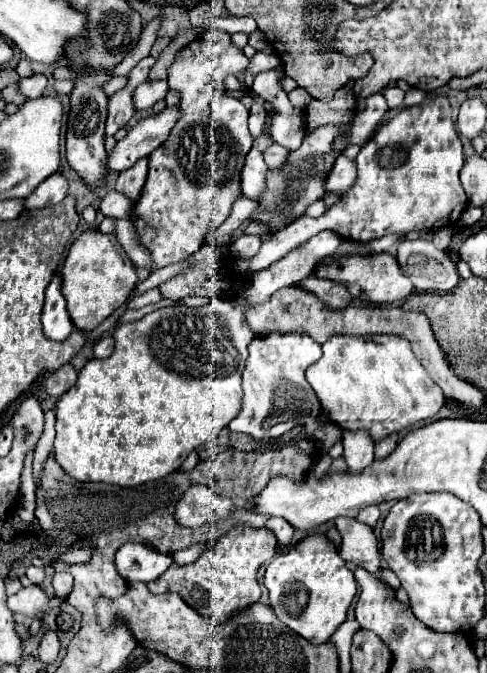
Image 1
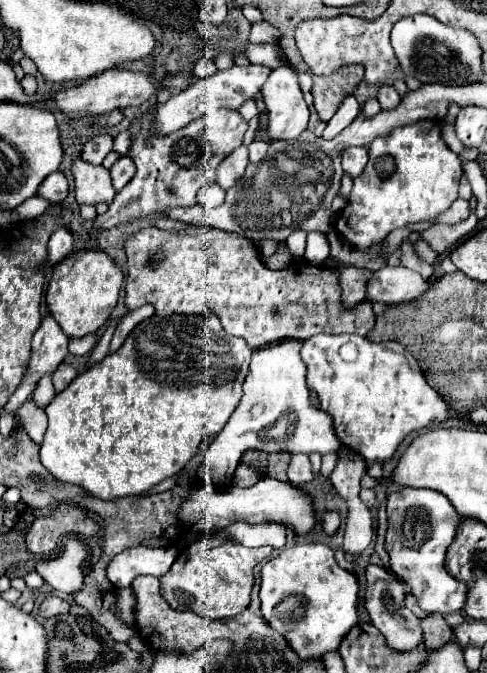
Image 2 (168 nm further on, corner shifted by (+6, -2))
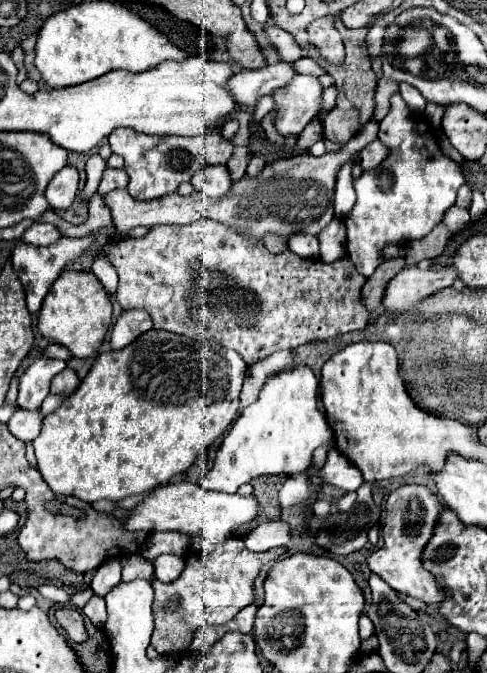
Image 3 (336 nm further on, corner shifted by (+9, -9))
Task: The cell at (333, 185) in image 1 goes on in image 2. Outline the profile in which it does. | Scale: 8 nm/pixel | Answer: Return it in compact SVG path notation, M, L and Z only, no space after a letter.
M349 147L341 155L341 167L343 173L347 173L351 179L355 179L367 163L367 147Z

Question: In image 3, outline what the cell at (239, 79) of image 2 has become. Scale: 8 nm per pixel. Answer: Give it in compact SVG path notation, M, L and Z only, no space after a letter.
M292 62L270 64L258 70L242 70L228 82L228 90L240 106L252 110L262 96L286 86L296 74L298 72Z

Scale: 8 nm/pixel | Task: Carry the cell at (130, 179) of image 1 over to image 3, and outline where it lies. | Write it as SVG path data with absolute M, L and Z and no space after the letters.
M106 168L102 182L98 186L98 194L108 194L112 190L118 188L126 188L128 186L128 174L124 170L114 170L114 168Z

